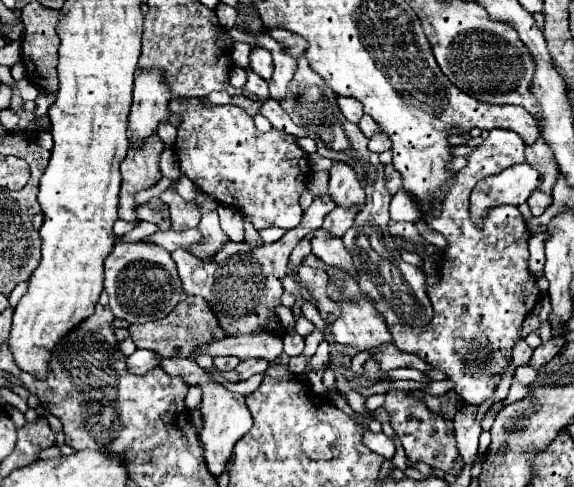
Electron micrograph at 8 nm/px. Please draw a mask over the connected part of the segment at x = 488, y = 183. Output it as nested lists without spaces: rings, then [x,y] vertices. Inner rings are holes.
[[[529,163],[511,165],[493,177],[481,179],[471,193],[471,219],[477,227],[483,225],[491,207],[521,205],[529,199],[531,191],[541,183],[541,173]]]

